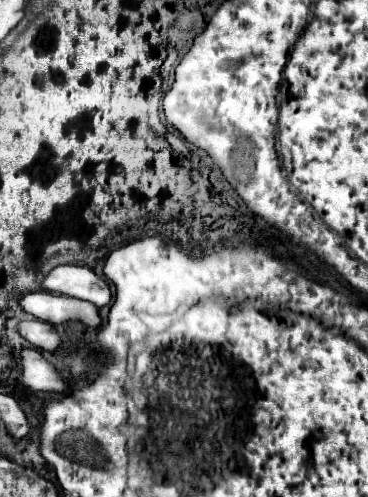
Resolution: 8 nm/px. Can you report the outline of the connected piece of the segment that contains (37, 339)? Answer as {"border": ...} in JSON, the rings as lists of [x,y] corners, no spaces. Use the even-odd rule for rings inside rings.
{"border":[[[28,320],[28,322],[20,322],[18,324],[18,332],[24,340],[28,340],[32,346],[40,348],[40,350],[48,350],[48,352],[54,352],[62,340],[60,336],[56,334],[54,326],[50,324],[44,324],[40,320]]]}

